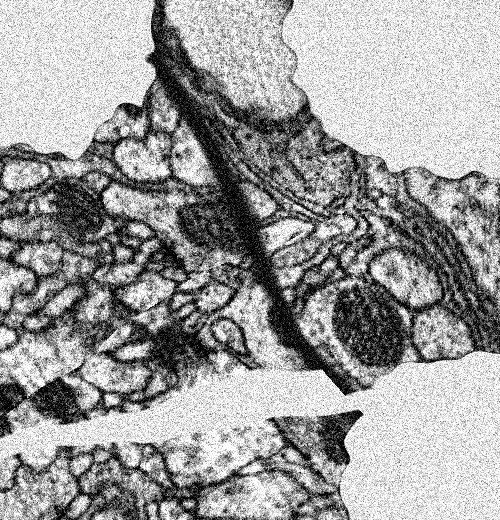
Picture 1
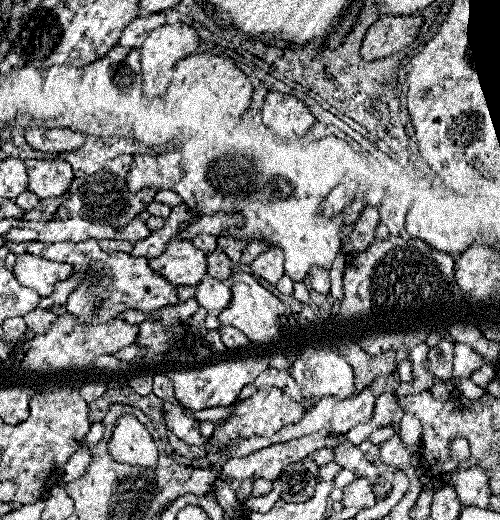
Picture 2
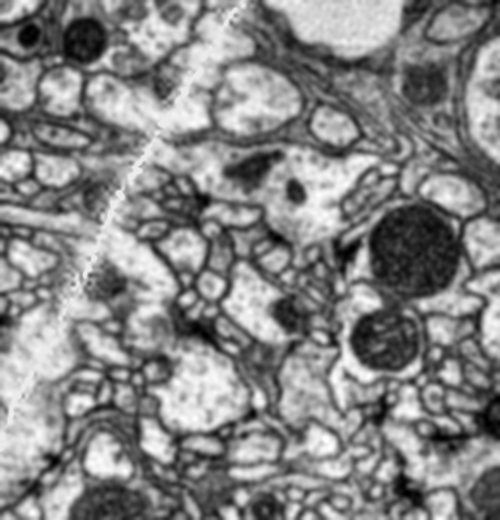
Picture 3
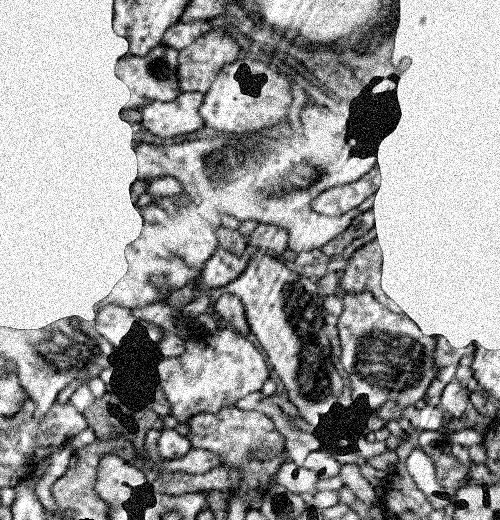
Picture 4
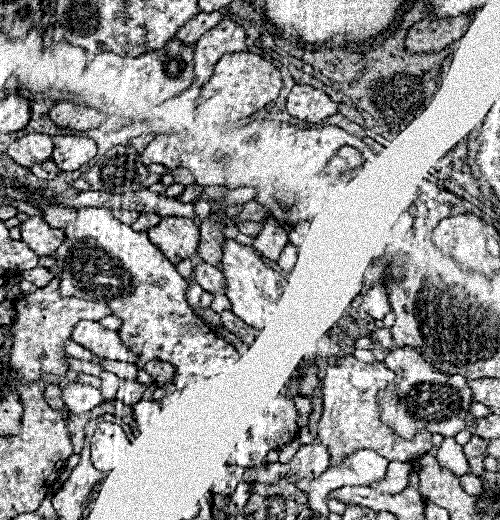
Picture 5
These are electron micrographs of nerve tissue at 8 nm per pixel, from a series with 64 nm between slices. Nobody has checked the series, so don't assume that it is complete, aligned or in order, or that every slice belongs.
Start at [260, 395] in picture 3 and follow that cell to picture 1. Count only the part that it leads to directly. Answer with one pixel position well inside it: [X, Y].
[291, 454]

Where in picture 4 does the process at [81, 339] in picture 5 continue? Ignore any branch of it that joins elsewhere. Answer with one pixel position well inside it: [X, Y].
[118, 325]

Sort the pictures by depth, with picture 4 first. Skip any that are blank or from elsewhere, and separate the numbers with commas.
4, 1, 2, 3, 5

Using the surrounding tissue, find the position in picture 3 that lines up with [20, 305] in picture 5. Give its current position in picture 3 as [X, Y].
[6, 328]

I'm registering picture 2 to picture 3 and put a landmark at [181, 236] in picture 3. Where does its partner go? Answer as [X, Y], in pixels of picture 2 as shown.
[174, 248]

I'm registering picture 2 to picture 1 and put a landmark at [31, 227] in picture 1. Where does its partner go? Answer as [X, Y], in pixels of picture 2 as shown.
[65, 229]

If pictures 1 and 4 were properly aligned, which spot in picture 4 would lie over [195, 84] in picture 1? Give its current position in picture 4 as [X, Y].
[266, 32]

